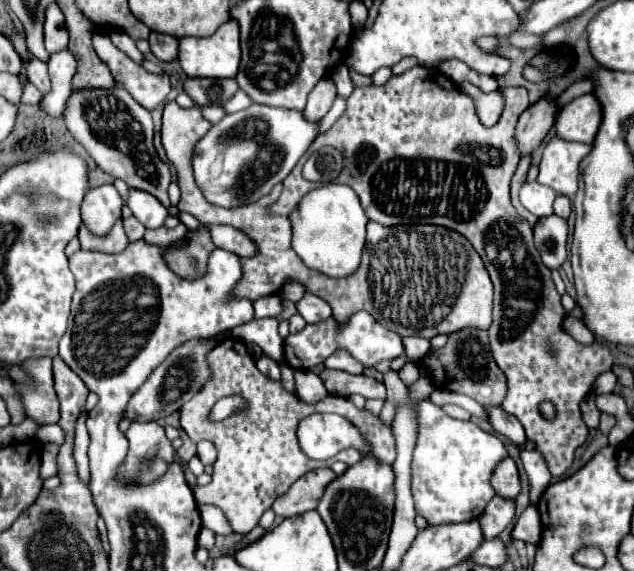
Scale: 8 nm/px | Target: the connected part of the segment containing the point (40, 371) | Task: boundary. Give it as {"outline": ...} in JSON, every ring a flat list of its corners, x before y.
{"outline":[[38,358,28,360,22,364,24,370,28,370,34,378,34,388,26,388,22,384,16,384,16,388,22,394,26,416,34,418,38,424,54,424,60,418,58,410,58,398,52,388,52,360,50,358]]}

